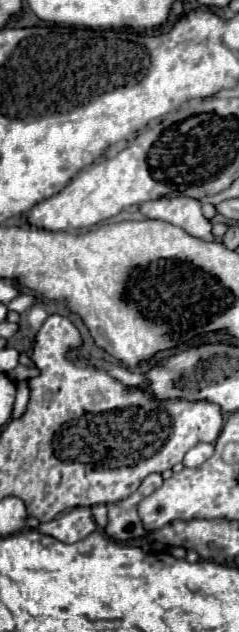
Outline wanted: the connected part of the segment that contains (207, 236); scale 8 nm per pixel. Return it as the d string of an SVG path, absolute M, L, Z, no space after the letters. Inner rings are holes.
M159 198L151 200L139 206L139 212L147 218L165 220L173 226L183 228L187 234L203 238L203 240L215 240L211 234L211 222L201 214L199 200L195 198Z

